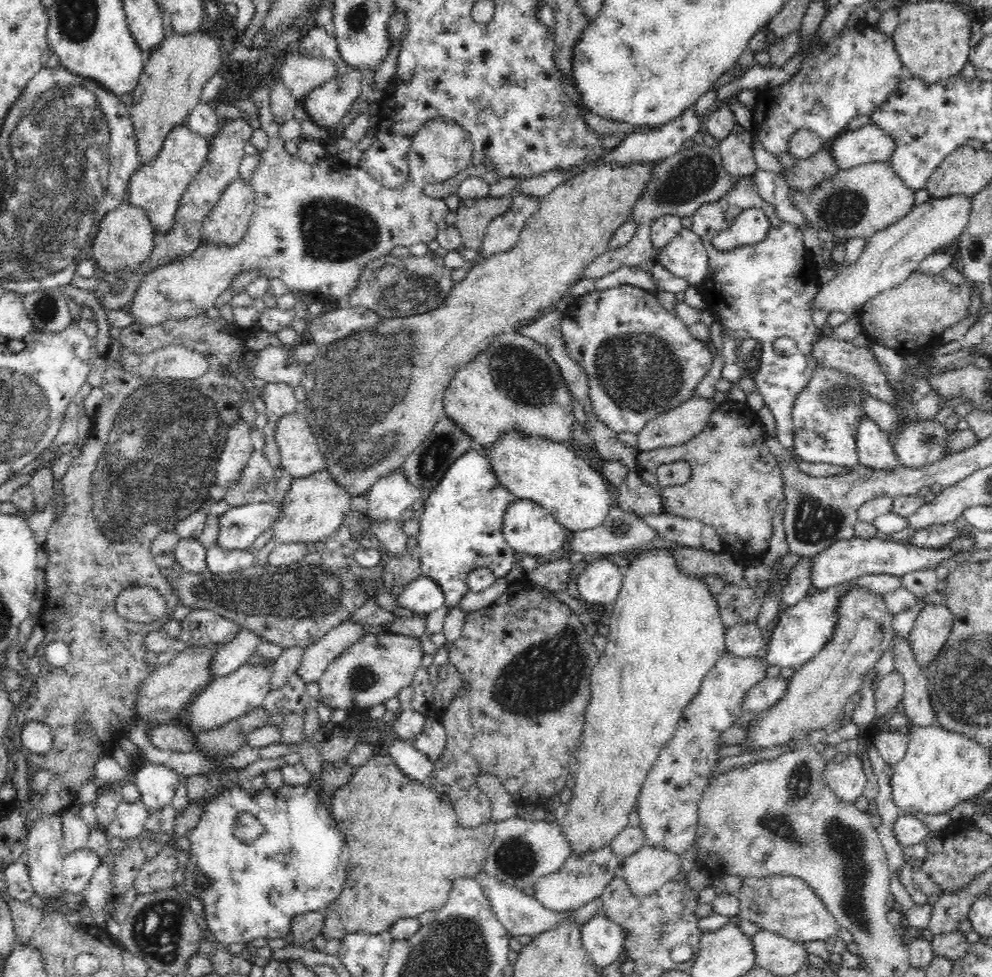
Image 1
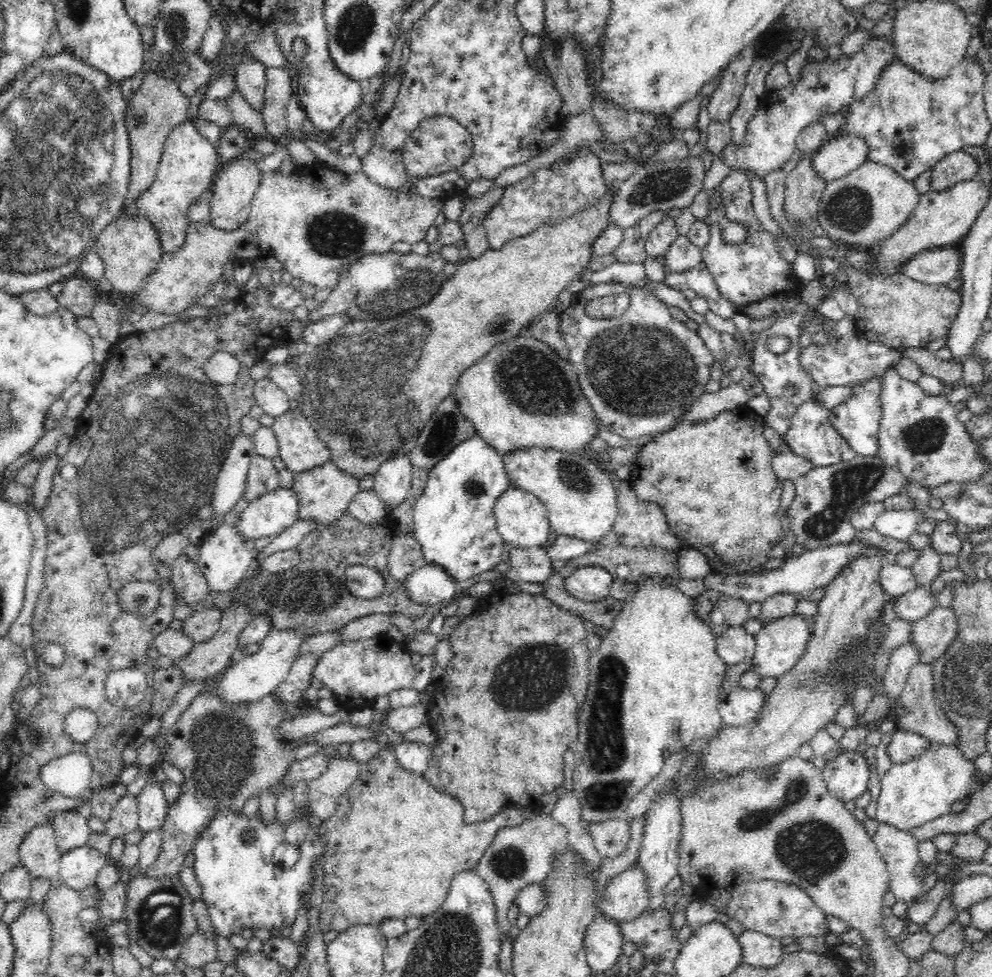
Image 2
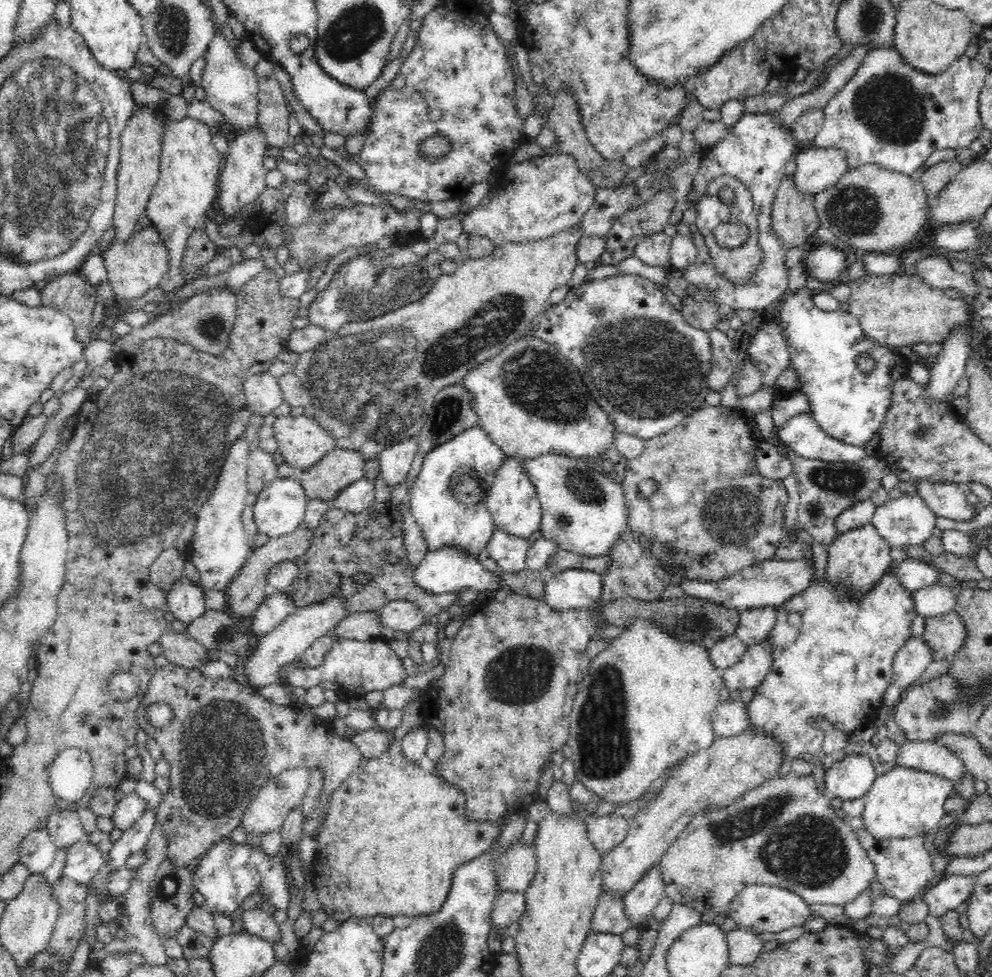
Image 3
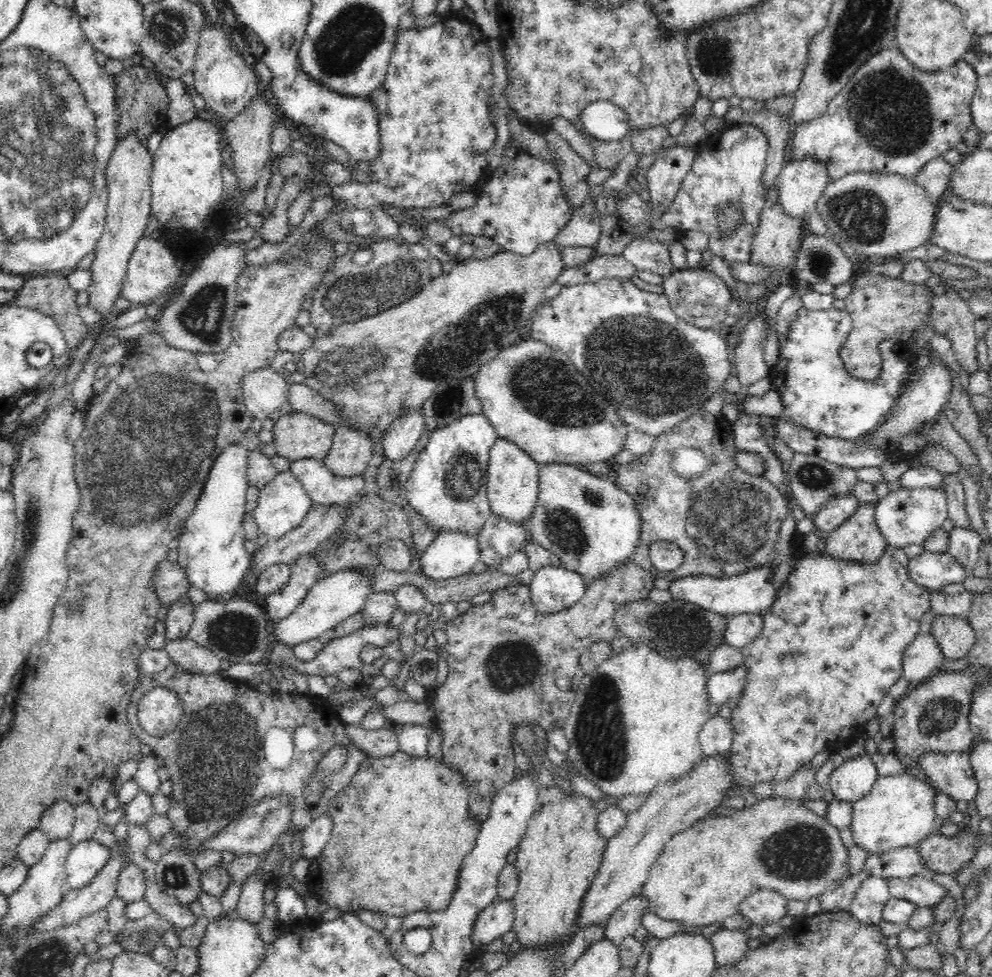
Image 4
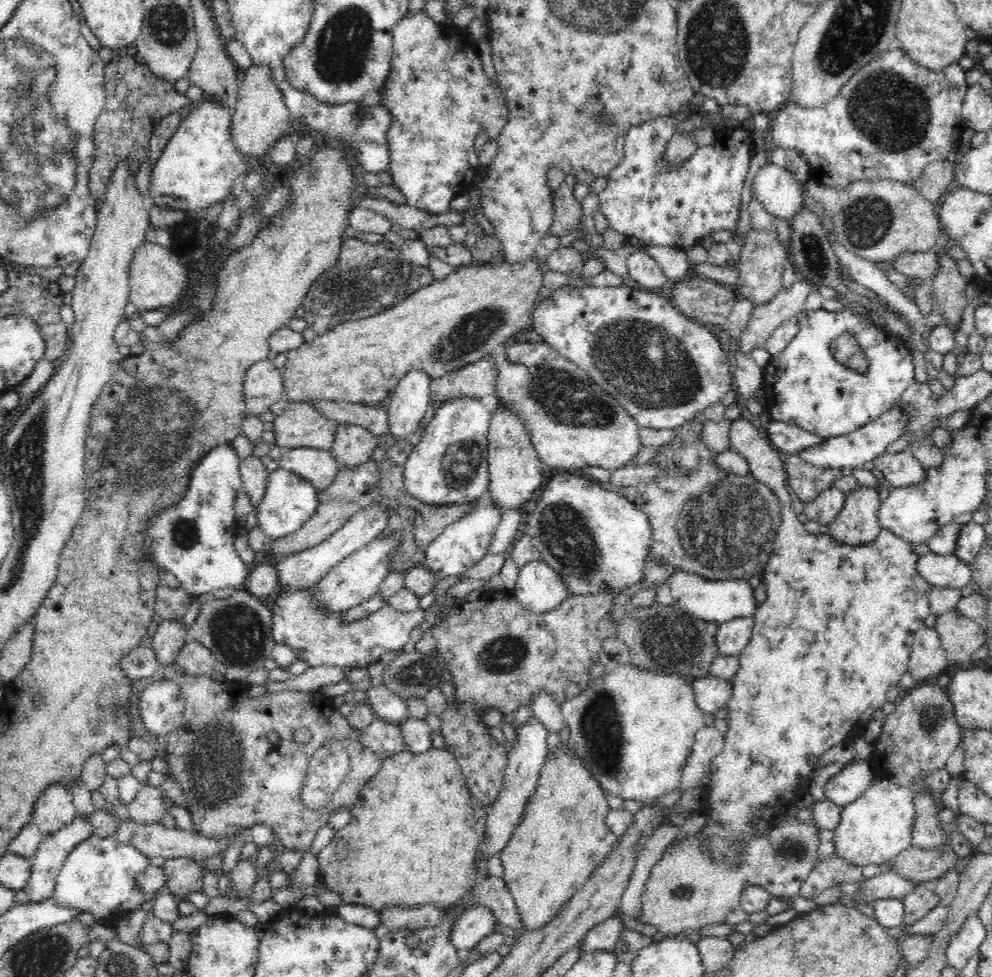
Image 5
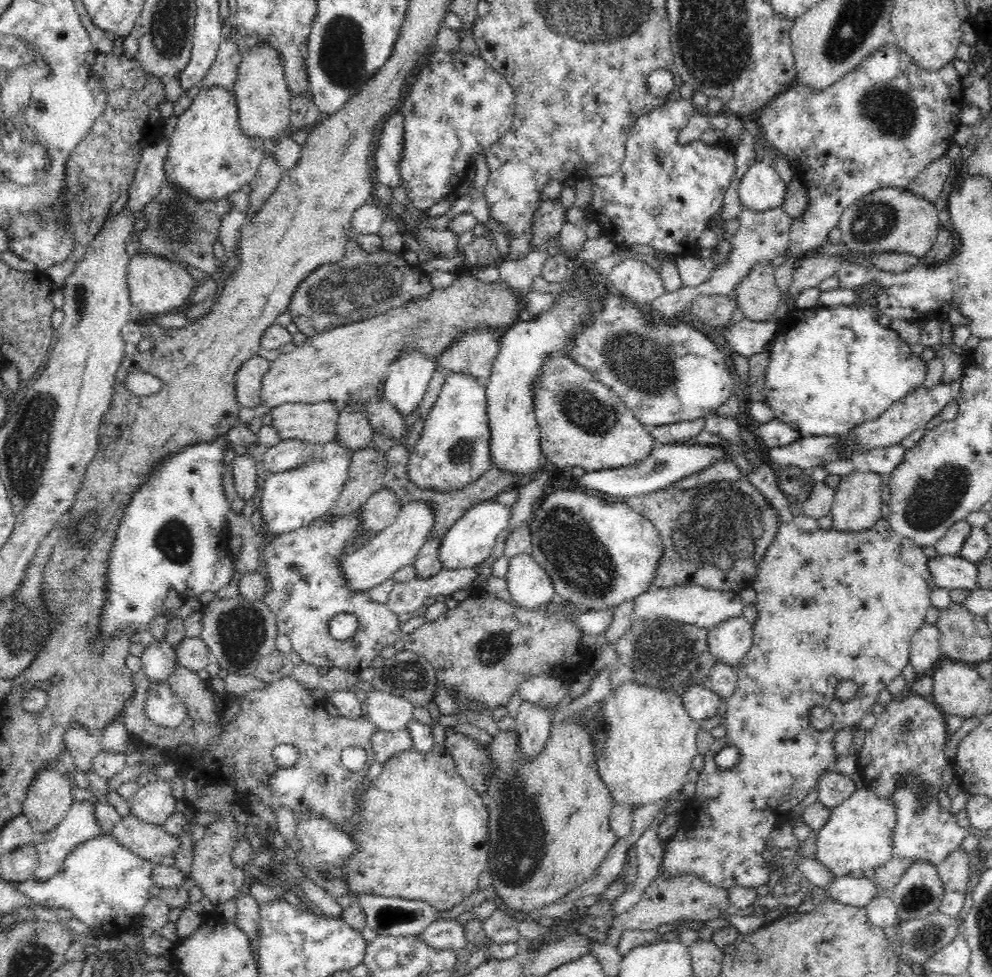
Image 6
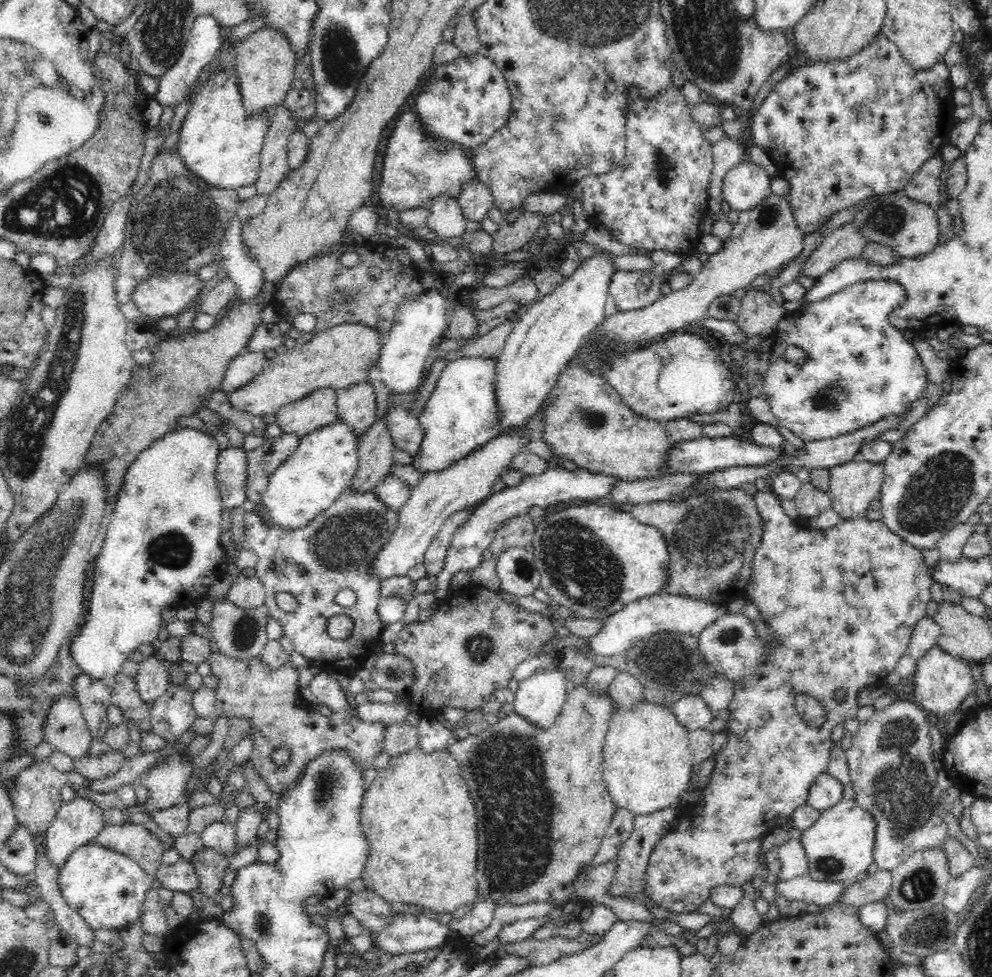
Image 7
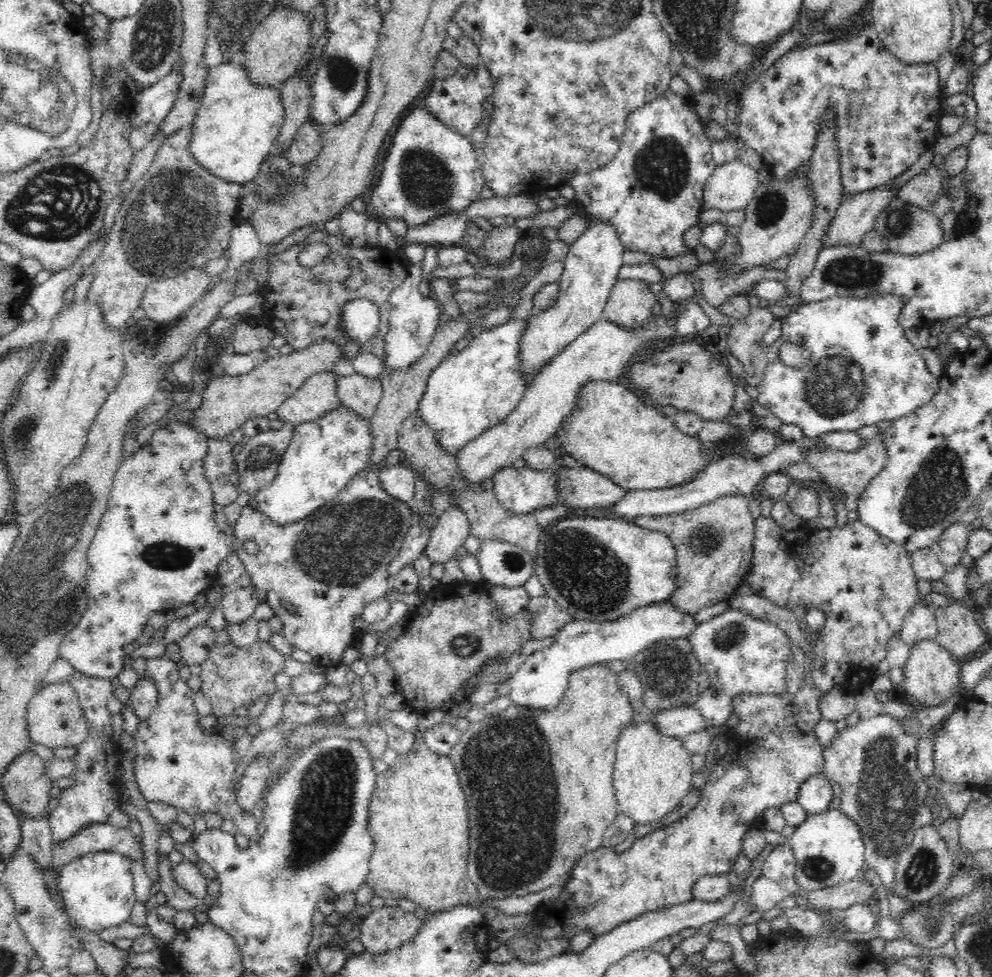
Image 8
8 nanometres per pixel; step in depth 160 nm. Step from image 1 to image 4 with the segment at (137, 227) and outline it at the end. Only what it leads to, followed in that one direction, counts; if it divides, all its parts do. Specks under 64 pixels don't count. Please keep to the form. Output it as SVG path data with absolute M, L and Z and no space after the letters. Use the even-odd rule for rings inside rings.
M144 236L138 242L128 262L120 296L139 305L163 301L163 297L166 298L169 295L166 290L174 290L178 276L180 276L180 269L165 240Z

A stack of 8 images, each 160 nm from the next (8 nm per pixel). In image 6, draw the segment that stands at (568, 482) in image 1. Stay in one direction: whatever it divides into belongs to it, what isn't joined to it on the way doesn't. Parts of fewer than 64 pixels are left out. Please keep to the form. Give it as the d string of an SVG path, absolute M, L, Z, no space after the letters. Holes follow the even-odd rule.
M557 489L542 500L528 522L532 533L531 555L552 579L557 599L582 606L586 611L604 610L638 598L653 588L662 556L662 539L658 529L624 500L608 502L584 489Z

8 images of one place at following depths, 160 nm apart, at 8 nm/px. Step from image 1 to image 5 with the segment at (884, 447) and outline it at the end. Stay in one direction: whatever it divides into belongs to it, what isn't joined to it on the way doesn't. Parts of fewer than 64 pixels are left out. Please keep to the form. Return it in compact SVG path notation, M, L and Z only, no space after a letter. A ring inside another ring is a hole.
M805 309L796 316L796 320L800 327L798 333L779 355L770 359L769 365L764 369L762 389L768 398L766 405L772 419L798 426L822 438L842 436L880 418L916 382L911 348L908 341L901 340L896 333L870 325L865 318L846 309L840 312ZM844 332L854 335L867 358L868 368L865 373L856 372L834 358L831 344Z

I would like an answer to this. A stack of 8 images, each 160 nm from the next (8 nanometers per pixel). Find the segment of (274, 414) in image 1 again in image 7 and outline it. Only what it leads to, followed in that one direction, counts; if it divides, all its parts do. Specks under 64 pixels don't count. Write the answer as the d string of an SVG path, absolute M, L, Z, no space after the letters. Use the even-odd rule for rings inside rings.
M246 351L236 355L226 369L224 380L221 382L221 390L229 393L248 384L251 378L263 369L266 361L264 352Z

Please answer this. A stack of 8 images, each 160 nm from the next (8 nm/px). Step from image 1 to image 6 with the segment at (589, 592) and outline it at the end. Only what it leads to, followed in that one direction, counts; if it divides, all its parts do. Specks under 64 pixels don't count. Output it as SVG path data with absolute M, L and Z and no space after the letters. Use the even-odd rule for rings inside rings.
M517 554L509 562L505 579L512 602L532 610L557 599L552 579L531 554Z

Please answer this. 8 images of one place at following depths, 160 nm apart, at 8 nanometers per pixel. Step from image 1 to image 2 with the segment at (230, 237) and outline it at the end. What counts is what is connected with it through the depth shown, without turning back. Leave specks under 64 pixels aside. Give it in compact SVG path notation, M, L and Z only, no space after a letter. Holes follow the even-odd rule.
M240 156L222 165L216 174L215 183L212 185L211 192L209 193L211 226L229 233L234 232L236 228L247 222L262 178L263 172L259 168L258 163L250 160L250 158Z

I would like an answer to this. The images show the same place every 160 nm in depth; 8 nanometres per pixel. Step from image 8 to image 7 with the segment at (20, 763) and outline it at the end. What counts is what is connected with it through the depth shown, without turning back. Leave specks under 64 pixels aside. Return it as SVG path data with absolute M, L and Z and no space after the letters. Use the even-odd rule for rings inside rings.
M48 758L36 759L30 766L20 770L12 779L11 787L14 790L9 792L18 823L28 828L33 835L45 833L63 804L61 790L68 784L68 776L70 774L67 772L60 772L52 767Z

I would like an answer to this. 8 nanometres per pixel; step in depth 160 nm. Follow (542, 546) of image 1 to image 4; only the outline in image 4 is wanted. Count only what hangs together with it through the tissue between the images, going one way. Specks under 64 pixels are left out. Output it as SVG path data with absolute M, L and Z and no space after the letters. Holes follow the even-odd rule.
M498 437L490 449L489 466L487 468L487 497L491 512L506 519L527 525L534 512L539 493L538 470L536 463L516 443Z

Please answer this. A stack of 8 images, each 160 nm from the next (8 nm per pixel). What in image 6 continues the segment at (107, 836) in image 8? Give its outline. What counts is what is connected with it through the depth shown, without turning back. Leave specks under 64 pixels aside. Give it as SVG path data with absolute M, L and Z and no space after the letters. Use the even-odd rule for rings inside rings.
M129 814L113 826L111 835L134 854L154 865L162 858L174 855L179 847L179 835L165 831L163 825L147 823Z

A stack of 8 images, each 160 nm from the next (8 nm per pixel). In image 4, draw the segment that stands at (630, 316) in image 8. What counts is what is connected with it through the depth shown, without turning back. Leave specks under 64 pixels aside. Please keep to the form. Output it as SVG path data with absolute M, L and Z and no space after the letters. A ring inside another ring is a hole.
M634 240L624 248L622 256L637 270L654 272L654 274L660 274L664 279L675 272L667 242Z

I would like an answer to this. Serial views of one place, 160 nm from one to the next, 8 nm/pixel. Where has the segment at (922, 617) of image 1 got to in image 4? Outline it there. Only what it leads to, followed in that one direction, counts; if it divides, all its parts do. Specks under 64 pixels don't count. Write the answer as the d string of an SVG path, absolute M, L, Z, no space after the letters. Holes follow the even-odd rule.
M965 615L936 616L931 633L948 662L965 658L976 642L976 633Z

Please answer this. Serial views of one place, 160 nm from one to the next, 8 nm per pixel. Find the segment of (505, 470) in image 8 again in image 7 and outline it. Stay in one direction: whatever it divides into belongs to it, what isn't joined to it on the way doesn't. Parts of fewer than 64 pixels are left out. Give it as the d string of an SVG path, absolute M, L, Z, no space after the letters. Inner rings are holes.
M562 467L546 469L540 474L524 475L518 486L507 486L502 491L487 497L472 510L470 520L456 530L448 548L448 556L442 572L437 574L434 596L438 601L449 596L448 586L450 579L458 572L470 572L480 566L482 556L490 543L493 542L495 530L509 518L522 516L532 508L539 506L547 510L554 504L570 502L570 500L596 500L603 501L610 489L619 481L615 476L606 476L600 473L593 473L578 467L568 471Z

